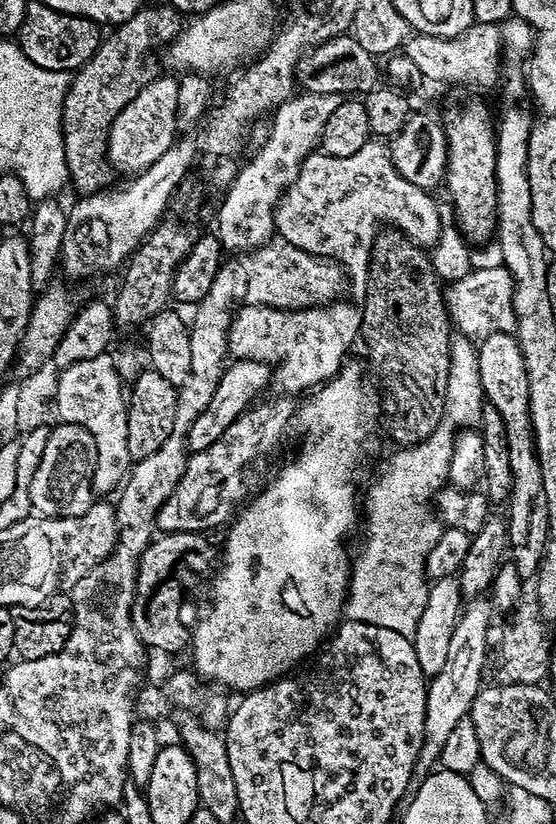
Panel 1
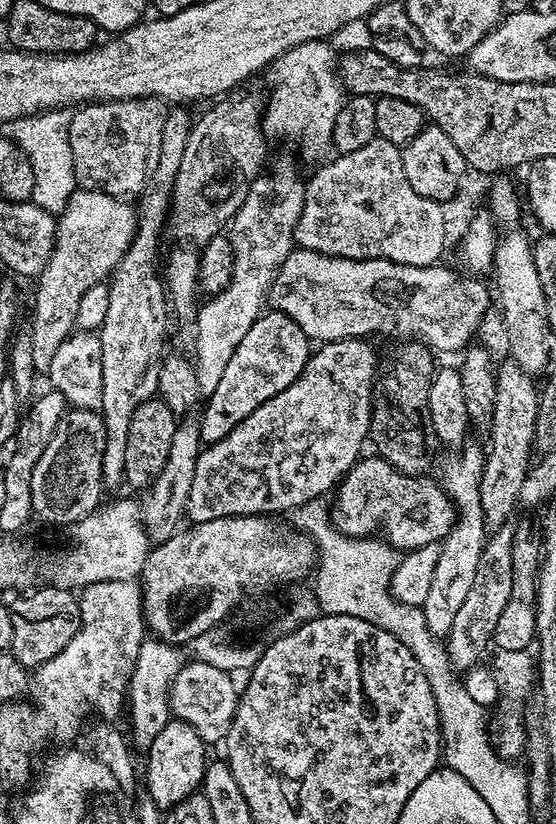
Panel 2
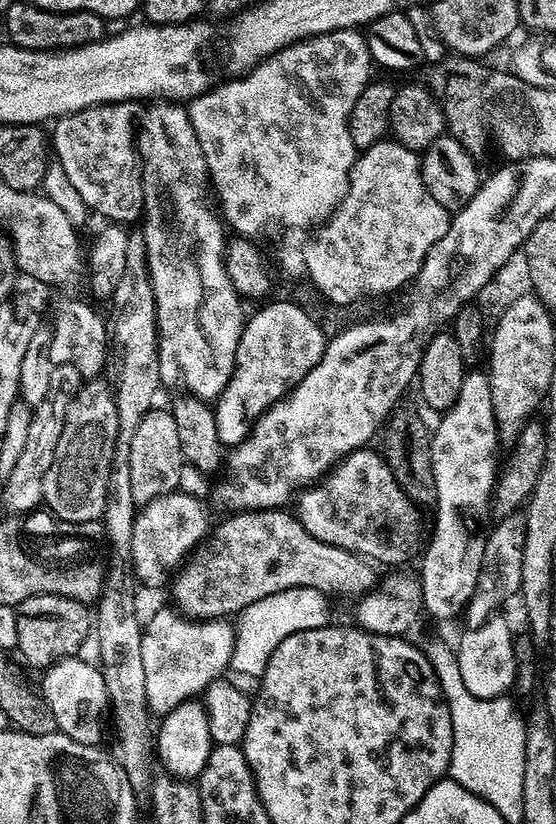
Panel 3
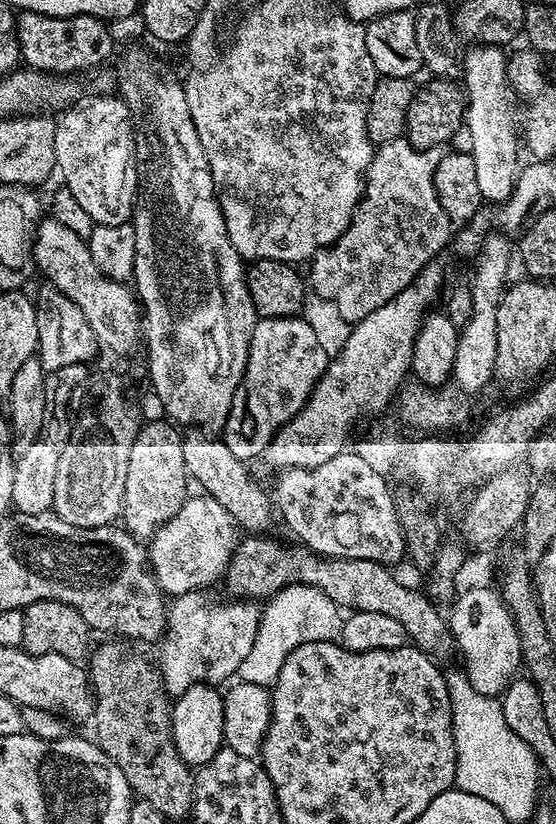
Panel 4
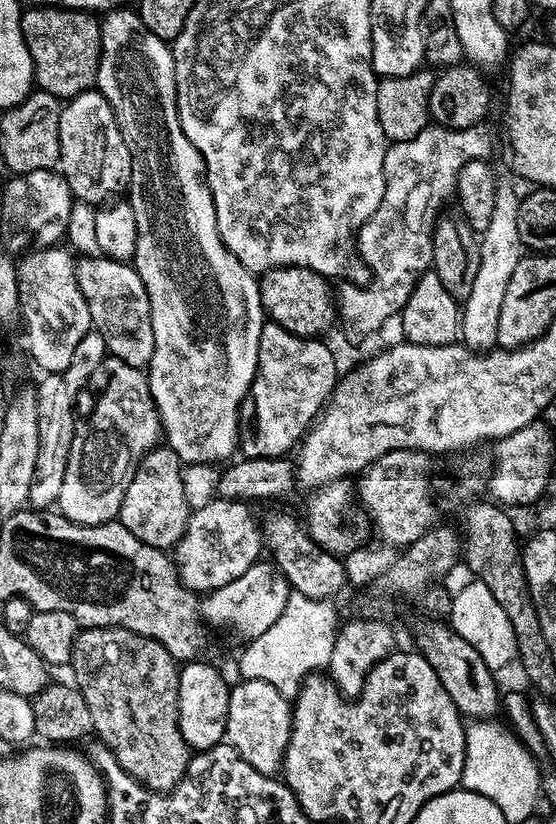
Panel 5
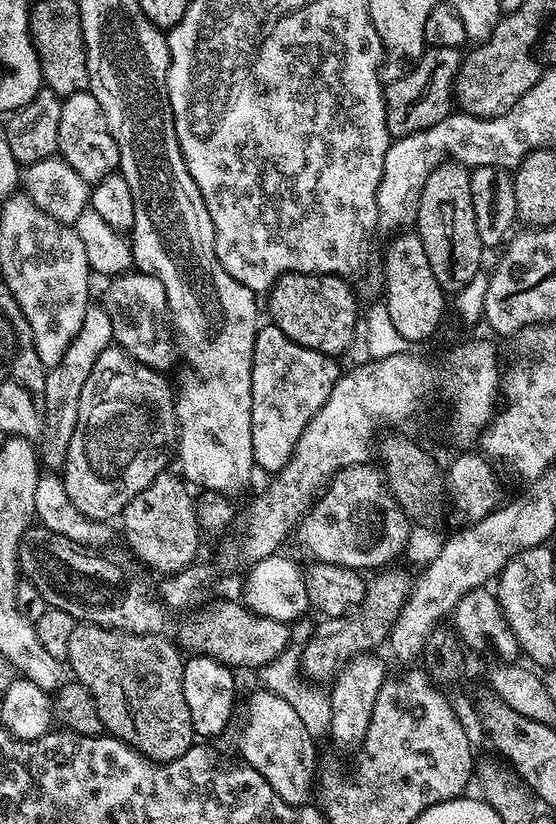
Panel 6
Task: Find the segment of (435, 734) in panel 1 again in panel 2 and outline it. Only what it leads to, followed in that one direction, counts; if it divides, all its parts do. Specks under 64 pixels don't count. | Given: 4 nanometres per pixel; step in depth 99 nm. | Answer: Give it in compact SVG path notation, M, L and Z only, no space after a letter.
M511 523L503 524L498 531L487 537L474 572L473 585L470 586L469 593L466 594L465 601L462 602L445 637L448 661L458 674L464 674L479 665L486 648L491 645L495 623L510 598L513 585L513 530Z

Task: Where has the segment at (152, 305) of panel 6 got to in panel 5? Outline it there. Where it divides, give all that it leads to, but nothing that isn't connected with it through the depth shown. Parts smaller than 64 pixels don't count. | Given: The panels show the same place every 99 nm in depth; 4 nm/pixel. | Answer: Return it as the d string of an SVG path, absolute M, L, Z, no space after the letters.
M99 254L84 256L76 260L76 277L90 310L92 327L102 334L102 342L108 347L107 355L135 368L147 369L154 354L154 326L150 322L150 298L135 267Z

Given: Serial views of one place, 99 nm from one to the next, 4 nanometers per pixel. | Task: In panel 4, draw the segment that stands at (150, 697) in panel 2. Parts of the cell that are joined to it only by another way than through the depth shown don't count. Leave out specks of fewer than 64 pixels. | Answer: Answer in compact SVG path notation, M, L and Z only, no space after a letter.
M203 591L187 592L169 603L167 626L159 641L156 665L160 671L164 689L171 697L178 697L192 685L206 683L213 686L223 684L230 676L235 677L238 669L250 654L259 627L261 611L253 601L234 598L230 602L212 602Z

